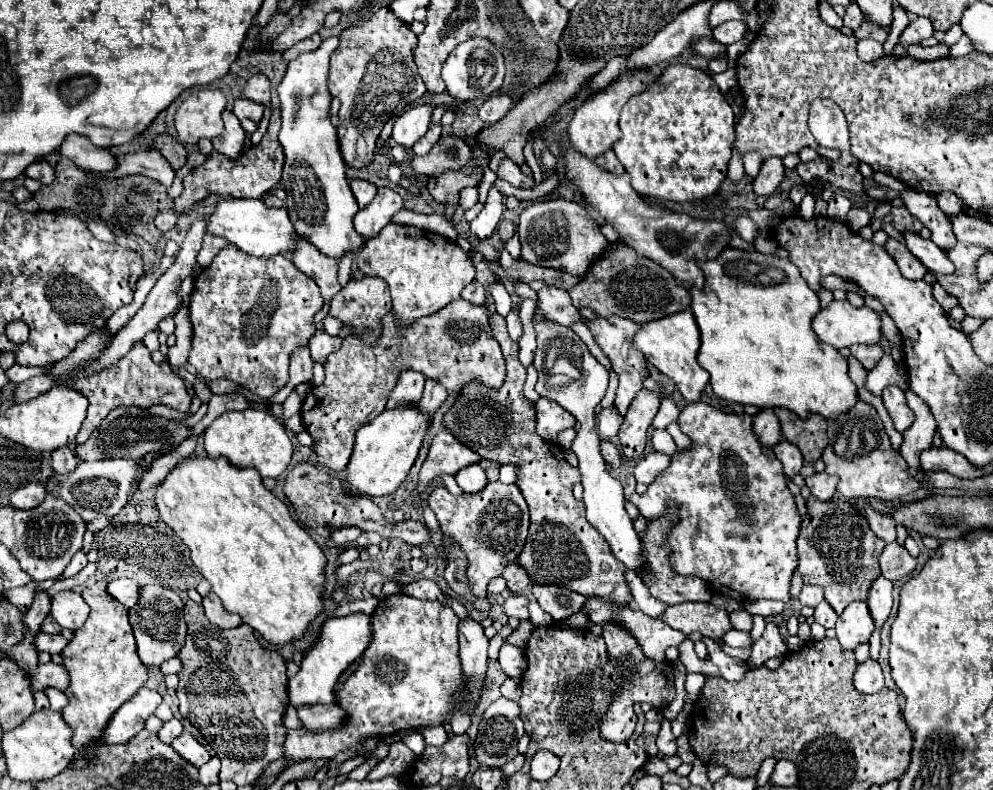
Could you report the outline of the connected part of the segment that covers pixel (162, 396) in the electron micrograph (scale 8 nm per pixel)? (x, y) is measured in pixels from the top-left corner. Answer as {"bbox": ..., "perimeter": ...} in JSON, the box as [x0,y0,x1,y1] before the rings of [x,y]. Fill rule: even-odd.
{"bbox":[70,343,192,443],"perimeter":[[[136,343],[134,349],[122,359],[118,361],[114,367],[104,369],[92,377],[84,377],[78,379],[74,385],[70,385],[76,391],[82,391],[82,395],[86,395],[86,399],[90,401],[88,405],[88,415],[80,427],[80,433],[76,437],[76,443],[84,443],[92,431],[102,423],[102,419],[116,407],[152,407],[158,403],[164,403],[172,409],[178,409],[182,413],[190,413],[190,403],[192,397],[186,391],[184,381],[170,369],[170,365],[164,363],[154,363],[150,359],[150,351],[146,349],[144,343]]]}

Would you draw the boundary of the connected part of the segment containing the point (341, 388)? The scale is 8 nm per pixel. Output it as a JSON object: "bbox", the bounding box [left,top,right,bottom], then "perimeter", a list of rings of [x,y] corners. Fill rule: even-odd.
{"bbox":[300,299,506,473],"perimeter":[[[458,299],[446,309],[418,319],[404,331],[396,325],[394,315],[388,313],[382,319],[382,339],[376,347],[366,347],[356,335],[348,335],[342,349],[328,357],[324,383],[310,389],[300,411],[306,431],[314,439],[312,449],[318,455],[318,465],[336,473],[346,469],[356,431],[384,411],[386,399],[394,389],[394,375],[400,375],[402,369],[424,373],[427,378],[444,385],[454,397],[458,397],[462,387],[472,381],[490,389],[500,389],[506,377],[506,361],[490,331],[488,309]]]}

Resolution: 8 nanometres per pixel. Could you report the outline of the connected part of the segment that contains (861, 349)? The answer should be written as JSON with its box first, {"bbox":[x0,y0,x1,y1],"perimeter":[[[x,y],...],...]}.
{"bbox":[850,343,884,371],"perimeter":[[[876,343],[876,345],[854,345],[854,347],[850,347],[850,353],[852,353],[868,371],[874,369],[876,363],[878,363],[878,361],[882,359],[882,355],[884,355],[880,343]]]}

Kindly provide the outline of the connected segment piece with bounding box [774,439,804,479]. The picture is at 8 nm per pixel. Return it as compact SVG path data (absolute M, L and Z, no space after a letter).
M782 439L782 441L774 447L774 453L776 453L776 457L782 461L782 465L784 465L784 475L786 475L786 477L792 479L794 475L800 473L804 459L802 459L802 453L798 451L798 447L794 447L790 441L784 441L784 439Z

